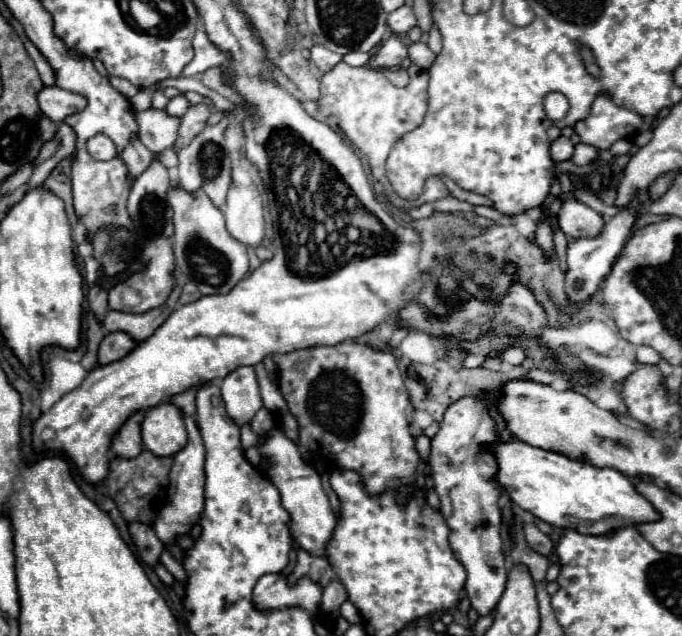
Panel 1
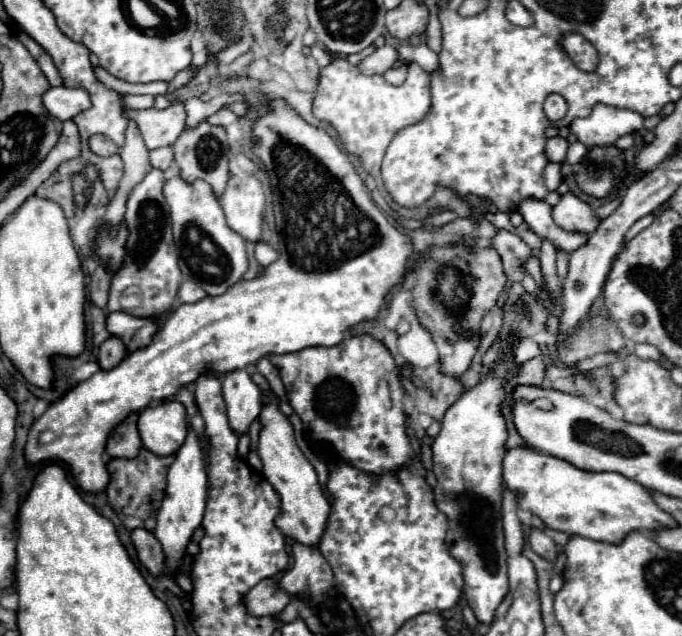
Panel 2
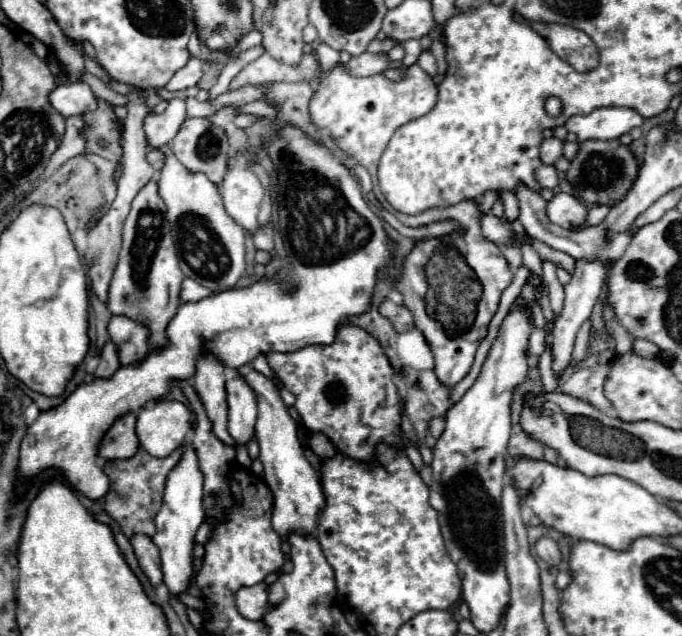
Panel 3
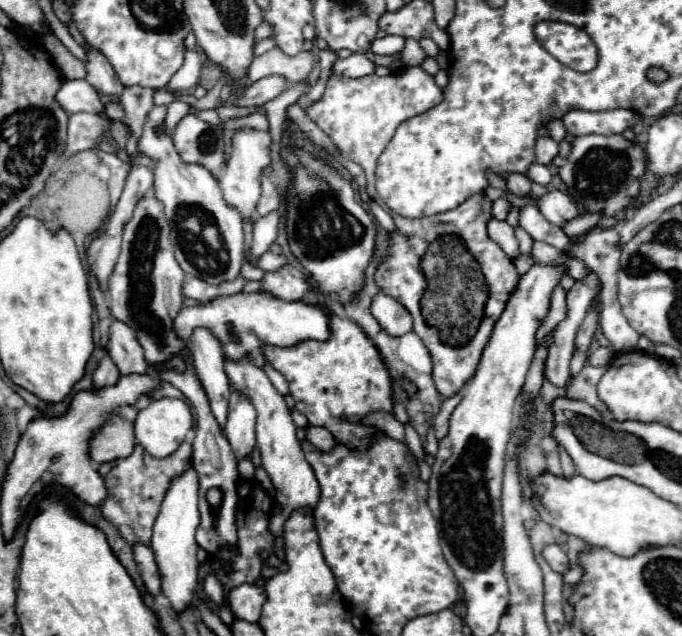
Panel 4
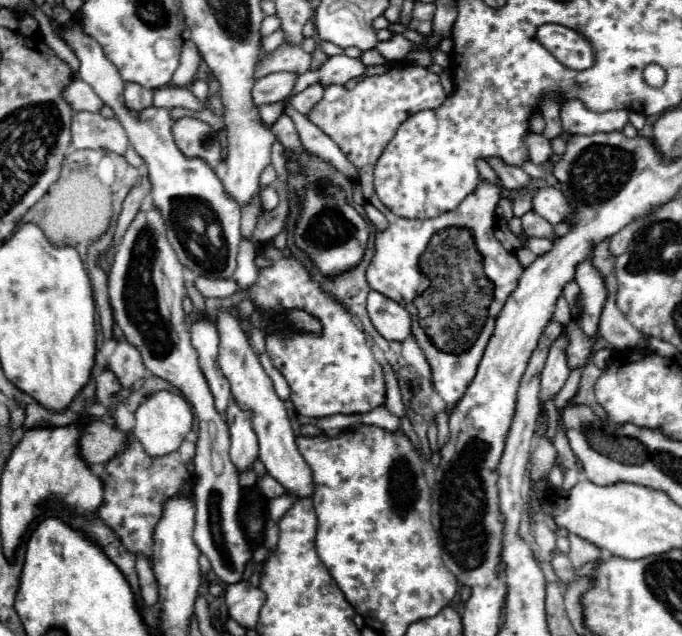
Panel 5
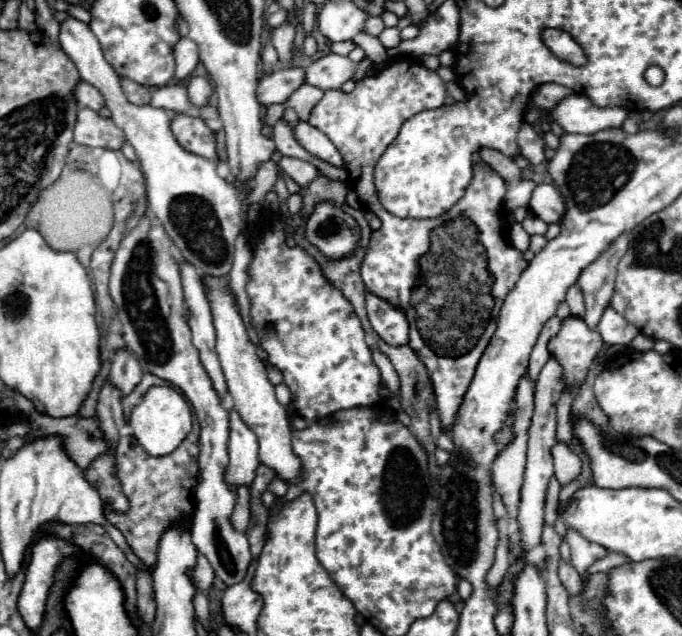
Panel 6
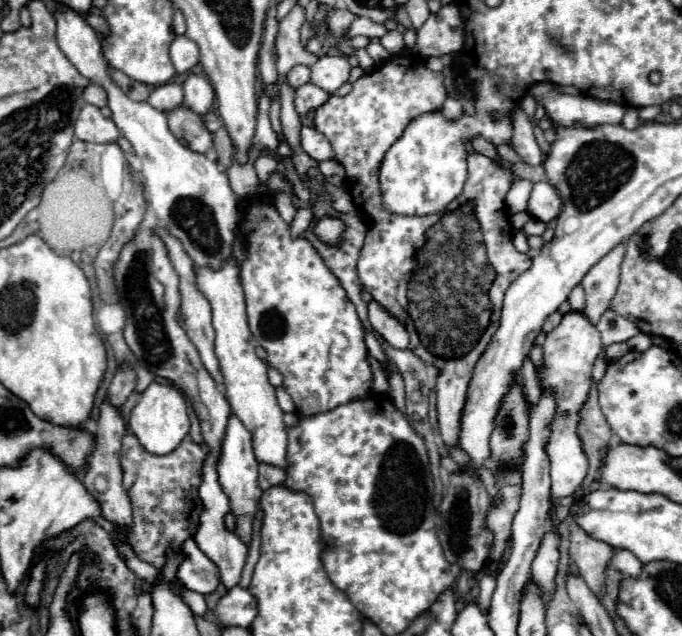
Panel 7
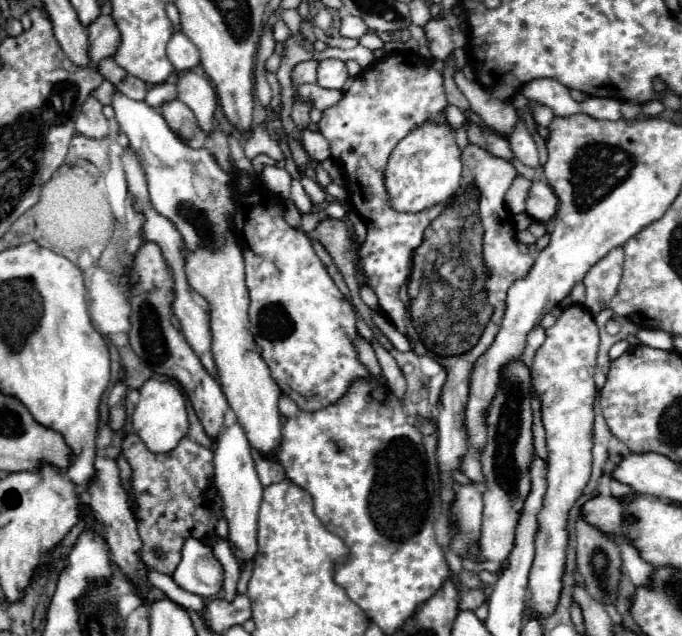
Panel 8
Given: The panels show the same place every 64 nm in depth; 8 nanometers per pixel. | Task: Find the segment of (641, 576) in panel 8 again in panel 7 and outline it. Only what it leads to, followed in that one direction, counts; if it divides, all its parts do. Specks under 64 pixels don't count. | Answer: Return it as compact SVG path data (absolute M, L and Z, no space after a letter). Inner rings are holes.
M616 550L612 560L608 562L608 568L620 570L622 574L628 574L628 576L638 576L642 570L642 562L638 562L634 554L628 550Z

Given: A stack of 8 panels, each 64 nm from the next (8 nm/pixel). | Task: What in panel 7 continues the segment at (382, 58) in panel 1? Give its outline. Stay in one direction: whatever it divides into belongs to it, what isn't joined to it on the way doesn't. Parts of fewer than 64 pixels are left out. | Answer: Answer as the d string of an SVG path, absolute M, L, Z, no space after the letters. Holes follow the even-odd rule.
M322 56L316 64L310 66L312 84L326 92L336 92L350 76L350 64L344 56Z

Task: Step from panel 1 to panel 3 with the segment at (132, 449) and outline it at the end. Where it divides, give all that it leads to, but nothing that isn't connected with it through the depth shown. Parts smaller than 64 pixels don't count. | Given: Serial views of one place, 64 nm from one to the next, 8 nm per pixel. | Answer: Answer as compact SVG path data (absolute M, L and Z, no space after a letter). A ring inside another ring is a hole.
M130 414L130 416L126 416L126 436L104 436L104 440L98 448L100 458L106 458L106 460L132 458L140 446L134 426L136 426L136 416Z

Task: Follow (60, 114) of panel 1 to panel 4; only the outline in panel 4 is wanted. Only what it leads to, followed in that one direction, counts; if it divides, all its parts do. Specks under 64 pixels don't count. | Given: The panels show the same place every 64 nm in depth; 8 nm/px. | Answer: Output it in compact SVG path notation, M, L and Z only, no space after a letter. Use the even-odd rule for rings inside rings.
M68 80L56 94L56 102L64 112L92 112L98 114L104 110L104 104L98 100L96 90L86 80Z

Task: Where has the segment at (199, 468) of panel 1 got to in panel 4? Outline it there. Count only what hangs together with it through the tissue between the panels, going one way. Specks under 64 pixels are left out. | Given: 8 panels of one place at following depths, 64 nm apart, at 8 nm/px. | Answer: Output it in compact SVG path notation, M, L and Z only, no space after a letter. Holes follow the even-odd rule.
M192 464L172 480L160 514L154 522L154 536L150 540L150 546L156 554L156 564L158 572L162 578L162 592L168 596L172 602L172 608L176 612L184 610L192 600L194 600L194 590L198 586L198 560L196 560L196 550L198 544L194 540L196 528L200 524L200 510L198 510L198 490L200 482L196 476L196 470Z

